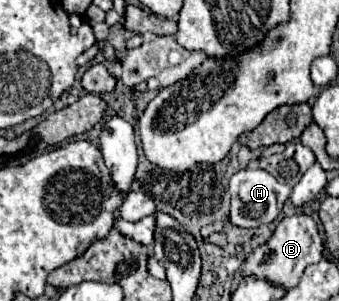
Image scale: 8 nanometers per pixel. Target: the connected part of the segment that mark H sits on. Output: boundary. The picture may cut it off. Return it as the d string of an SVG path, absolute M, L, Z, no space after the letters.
M246 168L236 172L230 178L230 196L232 196L232 210L230 222L240 228L258 228L262 224L270 224L282 210L284 202L288 200L292 188L288 184L278 182L270 172L260 168Z

